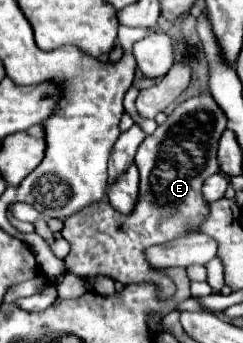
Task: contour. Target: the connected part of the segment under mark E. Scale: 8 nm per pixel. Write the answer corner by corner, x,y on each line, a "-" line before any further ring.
210,90
178,104
166,122
144,138
136,152
134,164
140,170
140,198
134,212
124,216
116,212
108,200
100,200
64,220
62,236
70,244
70,254
64,260
66,270
84,278
104,274
122,284
150,282
156,286
160,300
170,298
176,292
172,280
154,272
142,252
152,244
164,244
184,236
202,224
208,202
202,198
200,186
204,178
220,172
216,152
224,130
226,116
222,116
222,110
214,104

